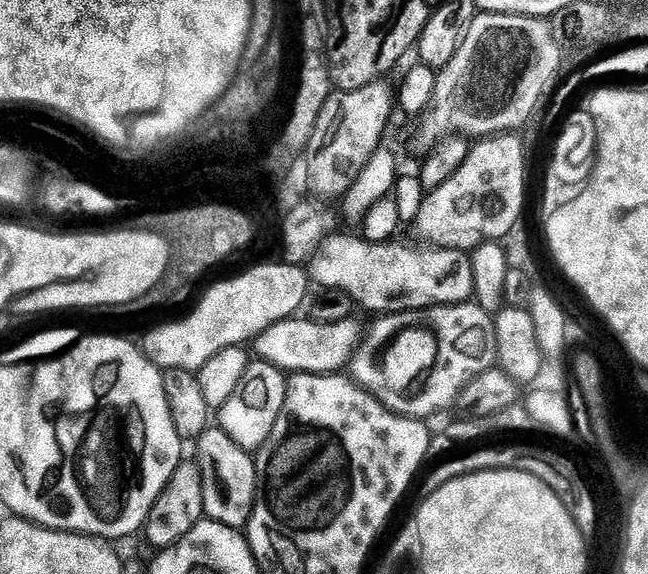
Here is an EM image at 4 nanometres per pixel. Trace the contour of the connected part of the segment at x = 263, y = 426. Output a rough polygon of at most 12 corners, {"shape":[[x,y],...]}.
{"shape":[[271,361],[249,363],[218,409],[218,427],[255,453],[272,440],[288,382]]}

